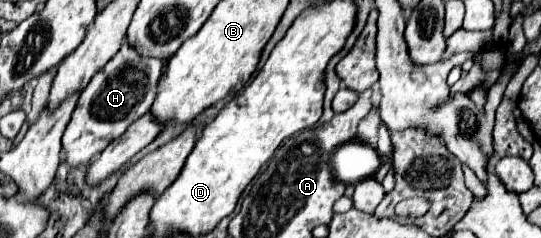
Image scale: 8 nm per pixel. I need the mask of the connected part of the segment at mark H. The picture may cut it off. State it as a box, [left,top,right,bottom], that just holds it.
[63,42,161,166]

